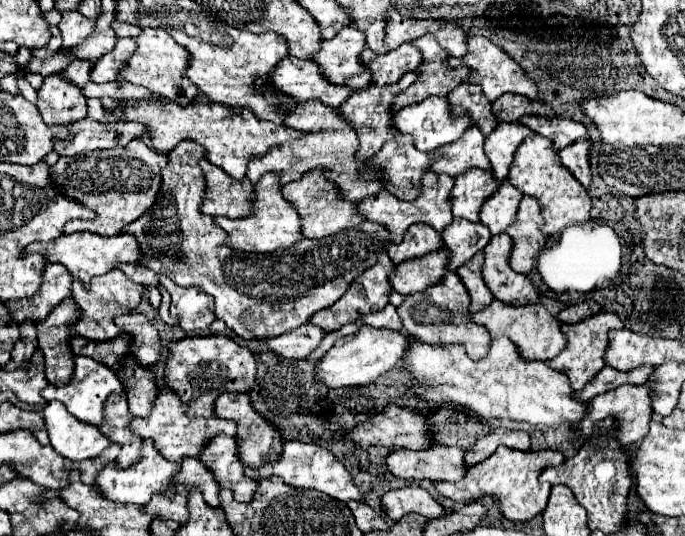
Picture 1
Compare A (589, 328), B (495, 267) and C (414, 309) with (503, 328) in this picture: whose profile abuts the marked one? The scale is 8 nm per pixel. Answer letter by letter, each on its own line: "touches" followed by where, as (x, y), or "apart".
A: touches (563, 346)
B: touches (512, 303)
C: touches (482, 326)

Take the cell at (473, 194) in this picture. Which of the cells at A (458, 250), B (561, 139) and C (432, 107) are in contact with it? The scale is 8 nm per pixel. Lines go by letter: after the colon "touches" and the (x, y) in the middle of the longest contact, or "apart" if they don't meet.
A: touches (466, 219)
B: apart
C: apart

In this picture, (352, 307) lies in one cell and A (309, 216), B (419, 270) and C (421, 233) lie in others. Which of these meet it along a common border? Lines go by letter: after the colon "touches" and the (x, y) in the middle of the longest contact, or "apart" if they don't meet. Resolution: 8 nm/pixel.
A: apart
B: touches (389, 276)
C: touches (389, 257)

